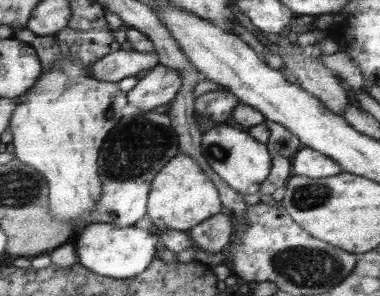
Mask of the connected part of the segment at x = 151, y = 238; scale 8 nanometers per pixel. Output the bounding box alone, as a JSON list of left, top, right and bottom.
[73,223,157,279]

